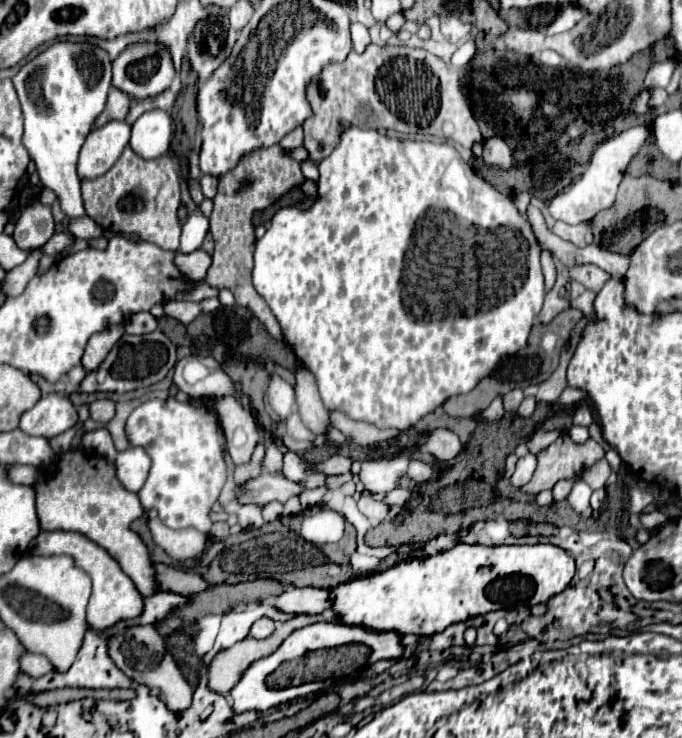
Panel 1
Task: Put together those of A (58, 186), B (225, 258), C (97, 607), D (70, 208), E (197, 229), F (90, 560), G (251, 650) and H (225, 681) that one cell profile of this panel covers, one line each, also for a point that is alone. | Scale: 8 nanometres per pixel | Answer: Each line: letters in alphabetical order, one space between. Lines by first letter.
A D
B
C F
E
G H

